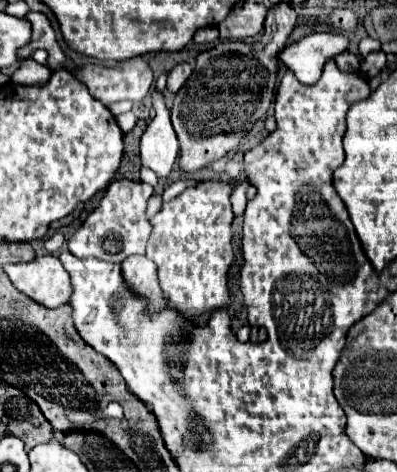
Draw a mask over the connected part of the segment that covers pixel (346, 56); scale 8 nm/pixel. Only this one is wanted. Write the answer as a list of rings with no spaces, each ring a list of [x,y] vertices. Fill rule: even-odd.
[[[342,53],[342,55],[336,55],[334,59],[336,59],[338,67],[340,67],[342,71],[346,71],[346,73],[354,73],[354,71],[358,71],[358,67],[360,67],[360,59],[358,59],[354,53]]]

